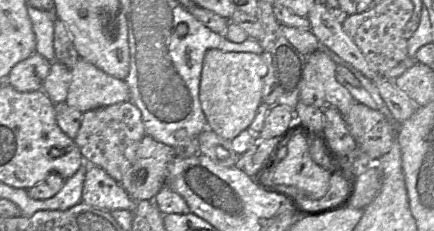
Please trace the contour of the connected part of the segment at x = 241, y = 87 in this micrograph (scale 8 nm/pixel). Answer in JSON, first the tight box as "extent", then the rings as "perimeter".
{"extent":[199,48,268,141],"perimeter":[[[216,48],[206,51],[199,99],[209,128],[231,141],[247,130],[262,103],[263,78],[268,72],[261,55],[251,52],[224,52]]]}

